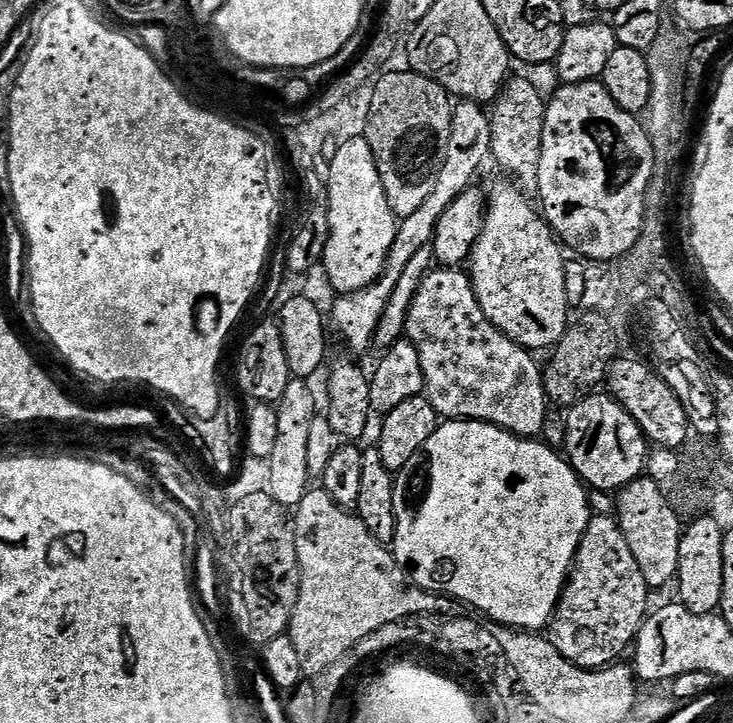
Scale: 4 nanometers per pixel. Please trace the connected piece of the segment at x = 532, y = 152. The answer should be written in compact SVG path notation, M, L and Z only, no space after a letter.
M509 79L491 107L491 155L508 173L512 174L520 190L528 196L540 193L542 130L546 102L528 80Z

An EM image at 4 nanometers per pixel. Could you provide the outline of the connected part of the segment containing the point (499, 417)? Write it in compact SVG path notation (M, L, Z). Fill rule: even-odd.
M444 266L428 273L409 308L407 339L418 350L424 375L423 395L433 404L444 420L483 420L513 432L516 436L536 438L543 430L544 415L550 409L548 395L544 393L544 374L531 351L517 340L512 340L482 310L467 271Z

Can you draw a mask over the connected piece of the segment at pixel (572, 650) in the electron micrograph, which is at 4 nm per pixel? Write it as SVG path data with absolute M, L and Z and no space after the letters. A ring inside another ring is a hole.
M593 515L550 625L553 646L579 668L606 668L617 663L627 648L629 651L649 615L648 595L649 586L630 552L617 517Z

